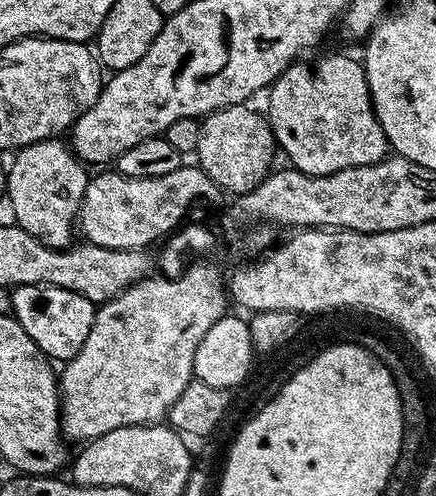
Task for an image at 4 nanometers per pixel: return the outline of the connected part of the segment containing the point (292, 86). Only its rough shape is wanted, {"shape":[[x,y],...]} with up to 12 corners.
{"shape":[[299,59],[265,116],[294,168],[388,156],[362,60]]}

